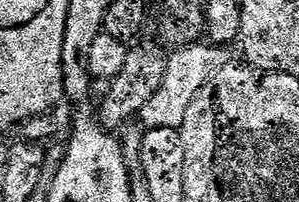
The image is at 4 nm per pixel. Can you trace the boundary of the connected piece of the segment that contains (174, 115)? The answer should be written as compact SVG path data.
M207 42L176 47L166 57L163 84L155 92L155 96L141 109L140 123L146 129L155 127L180 129L191 100L206 86L211 76L220 67L225 67L227 63L233 60L233 54L230 54L229 51L231 50L228 47Z

